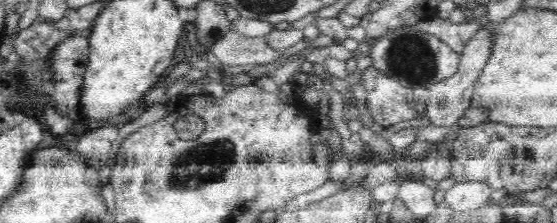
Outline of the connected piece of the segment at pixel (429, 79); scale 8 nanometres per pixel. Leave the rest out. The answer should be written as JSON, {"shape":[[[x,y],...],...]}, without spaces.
{"shape":[[[415,25],[393,30],[391,34],[377,39],[372,48],[373,66],[411,89],[419,85],[431,88],[443,80],[452,78],[458,72],[460,54],[455,53],[438,37],[417,30]]]}

